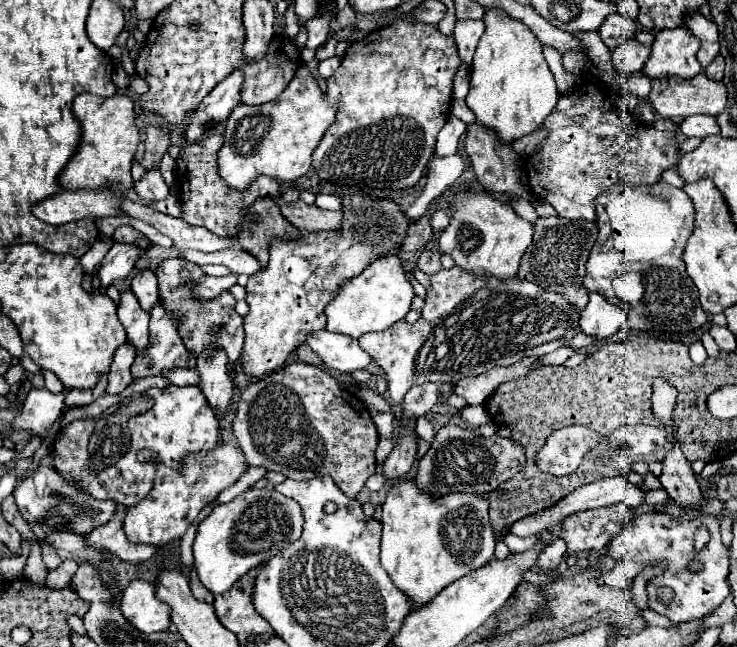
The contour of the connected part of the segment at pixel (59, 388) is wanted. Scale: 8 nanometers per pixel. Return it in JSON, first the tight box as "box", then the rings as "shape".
{"box":[42,371,64,393],"shape":[[[44,371],[42,375],[44,375],[44,381],[46,381],[46,389],[48,389],[50,393],[62,393],[62,391],[64,391],[64,385],[58,381],[58,377],[56,377],[54,373]]]}

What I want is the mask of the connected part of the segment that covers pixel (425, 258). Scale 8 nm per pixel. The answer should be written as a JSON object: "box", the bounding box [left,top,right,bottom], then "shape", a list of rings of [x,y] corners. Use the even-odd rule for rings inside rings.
{"box":[418,251,442,275],"shape":[[[424,251],[422,255],[420,255],[420,259],[418,259],[418,269],[420,271],[424,271],[426,275],[434,275],[434,273],[438,273],[440,269],[442,269],[442,265],[440,265],[440,251]]]}

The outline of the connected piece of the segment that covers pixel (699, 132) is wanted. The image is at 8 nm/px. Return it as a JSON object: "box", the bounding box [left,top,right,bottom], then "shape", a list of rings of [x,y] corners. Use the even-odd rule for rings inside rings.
{"box":[680,115,720,139],"shape":[[[692,115],[680,123],[680,133],[686,137],[704,139],[708,135],[720,133],[720,127],[716,125],[716,117],[712,117],[712,115]]]}

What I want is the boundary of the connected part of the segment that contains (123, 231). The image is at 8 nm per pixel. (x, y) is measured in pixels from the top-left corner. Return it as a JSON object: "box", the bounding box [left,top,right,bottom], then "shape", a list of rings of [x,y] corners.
{"box":[114,225,150,249],"shape":[[[130,225],[118,227],[116,233],[114,233],[114,241],[118,241],[118,243],[136,243],[136,245],[140,245],[140,249],[148,249],[148,245],[150,245],[148,239],[144,235],[140,235],[136,229],[132,229]]]}

